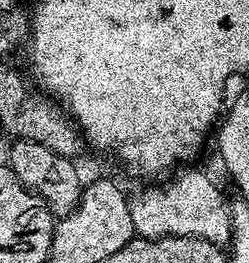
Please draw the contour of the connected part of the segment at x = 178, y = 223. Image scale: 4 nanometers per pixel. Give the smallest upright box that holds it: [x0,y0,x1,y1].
[130,167,231,246]

